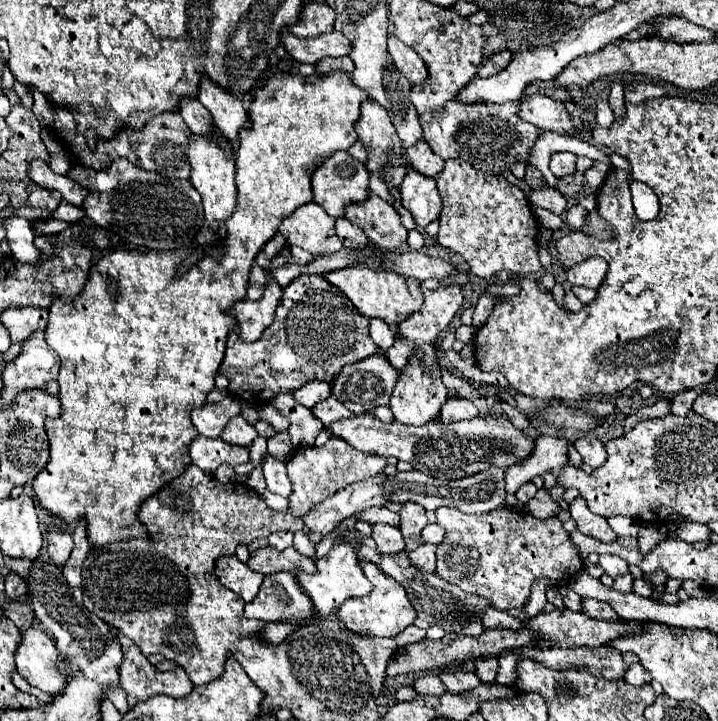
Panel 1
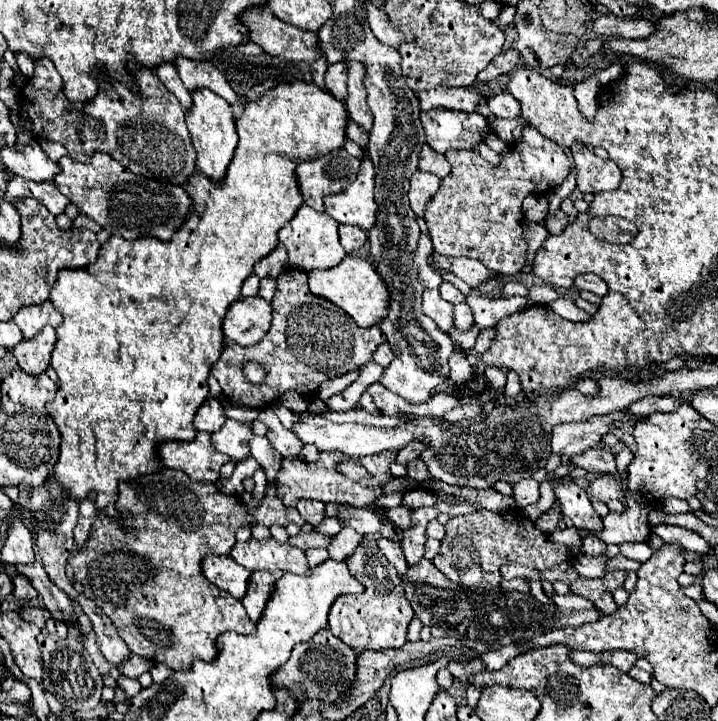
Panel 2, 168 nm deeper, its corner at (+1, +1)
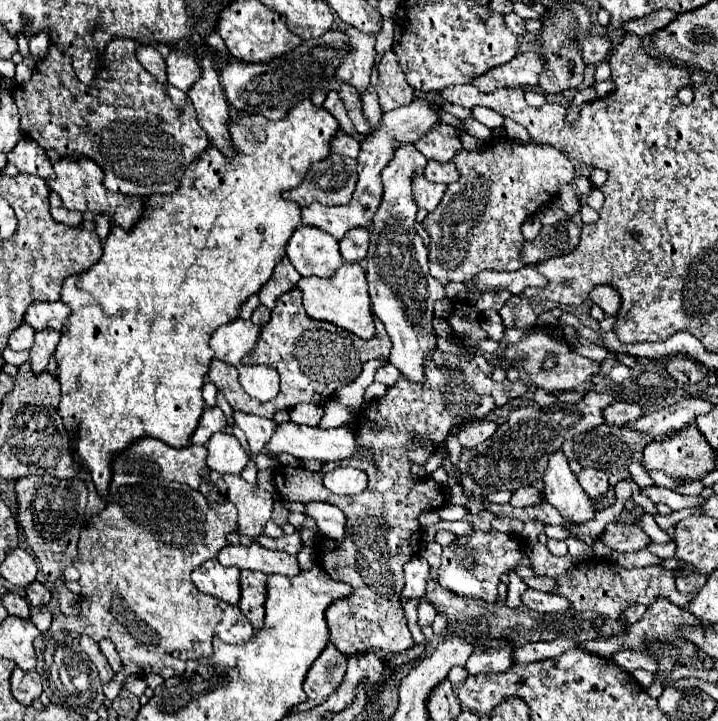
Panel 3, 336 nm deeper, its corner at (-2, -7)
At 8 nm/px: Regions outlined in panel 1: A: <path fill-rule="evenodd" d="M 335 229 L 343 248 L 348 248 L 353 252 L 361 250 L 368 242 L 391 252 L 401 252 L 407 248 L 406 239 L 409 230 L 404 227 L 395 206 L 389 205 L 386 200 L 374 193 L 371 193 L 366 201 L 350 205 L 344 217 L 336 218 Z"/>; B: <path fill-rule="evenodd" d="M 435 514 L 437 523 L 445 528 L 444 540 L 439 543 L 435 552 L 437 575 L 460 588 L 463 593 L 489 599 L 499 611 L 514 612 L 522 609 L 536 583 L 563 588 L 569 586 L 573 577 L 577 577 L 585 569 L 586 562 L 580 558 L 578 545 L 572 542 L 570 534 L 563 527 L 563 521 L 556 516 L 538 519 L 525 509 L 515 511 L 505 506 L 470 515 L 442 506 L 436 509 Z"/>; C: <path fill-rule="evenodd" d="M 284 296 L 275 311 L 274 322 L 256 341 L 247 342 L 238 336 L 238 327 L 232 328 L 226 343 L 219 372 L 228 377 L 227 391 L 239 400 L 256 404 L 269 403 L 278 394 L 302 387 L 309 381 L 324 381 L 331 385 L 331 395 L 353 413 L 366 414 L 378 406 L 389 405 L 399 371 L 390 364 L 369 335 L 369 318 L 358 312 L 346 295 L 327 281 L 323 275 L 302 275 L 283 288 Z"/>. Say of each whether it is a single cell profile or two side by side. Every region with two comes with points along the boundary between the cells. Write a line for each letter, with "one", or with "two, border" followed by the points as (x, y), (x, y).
A: two, border (345, 215), (361, 229), (369, 241)
B: one
C: two, border (379, 351), (357, 361), (344, 364), (330, 379), (330, 383)

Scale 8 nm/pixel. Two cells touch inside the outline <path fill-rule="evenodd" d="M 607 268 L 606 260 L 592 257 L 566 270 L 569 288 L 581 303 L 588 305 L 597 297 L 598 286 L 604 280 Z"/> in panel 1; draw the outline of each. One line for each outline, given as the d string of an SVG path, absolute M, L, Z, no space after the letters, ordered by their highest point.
M599 257L588 258L566 270L567 283L570 286L589 287L598 290L606 276L608 264Z
M570 286L569 288L574 293L574 296L584 305L588 305L597 297L597 290L590 289L589 287Z

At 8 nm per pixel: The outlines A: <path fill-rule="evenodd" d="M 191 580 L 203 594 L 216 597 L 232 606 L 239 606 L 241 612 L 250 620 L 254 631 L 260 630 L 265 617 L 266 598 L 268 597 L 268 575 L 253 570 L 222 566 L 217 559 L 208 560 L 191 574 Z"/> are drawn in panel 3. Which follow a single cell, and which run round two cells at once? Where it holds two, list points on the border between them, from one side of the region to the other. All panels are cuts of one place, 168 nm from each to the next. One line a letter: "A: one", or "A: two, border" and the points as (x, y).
A: two, border (241, 570), (239, 587), (238, 604)

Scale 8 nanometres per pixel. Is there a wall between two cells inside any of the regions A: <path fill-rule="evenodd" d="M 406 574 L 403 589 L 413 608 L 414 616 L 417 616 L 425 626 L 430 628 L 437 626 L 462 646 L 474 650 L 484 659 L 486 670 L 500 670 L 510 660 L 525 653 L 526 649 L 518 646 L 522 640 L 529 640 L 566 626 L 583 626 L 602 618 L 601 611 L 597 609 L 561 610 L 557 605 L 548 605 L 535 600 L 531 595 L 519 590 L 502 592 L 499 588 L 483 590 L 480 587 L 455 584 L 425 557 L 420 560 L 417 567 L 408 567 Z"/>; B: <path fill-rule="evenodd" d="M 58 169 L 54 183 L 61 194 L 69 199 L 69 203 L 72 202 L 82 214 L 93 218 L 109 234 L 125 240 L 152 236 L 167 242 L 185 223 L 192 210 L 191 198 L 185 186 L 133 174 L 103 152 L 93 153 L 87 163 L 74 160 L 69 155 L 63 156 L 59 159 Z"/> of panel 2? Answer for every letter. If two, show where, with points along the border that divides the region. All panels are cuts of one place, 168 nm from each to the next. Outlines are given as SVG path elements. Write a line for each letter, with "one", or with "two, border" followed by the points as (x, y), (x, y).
A: two, border (517, 644), (505, 645), (479, 656)
B: one

